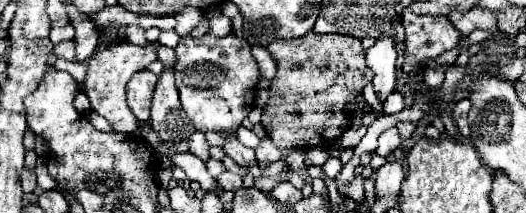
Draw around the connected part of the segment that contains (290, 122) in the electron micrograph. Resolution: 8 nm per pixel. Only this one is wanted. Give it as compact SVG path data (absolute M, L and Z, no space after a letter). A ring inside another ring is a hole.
M308 32L304 38L276 40L266 50L278 64L270 98L262 114L262 126L272 142L280 150L290 146L336 146L336 138L348 128L348 116L352 114L346 110L346 104L356 100L356 112L368 108L362 98L362 88L370 82L368 72L372 70L366 66L360 40L342 34Z

